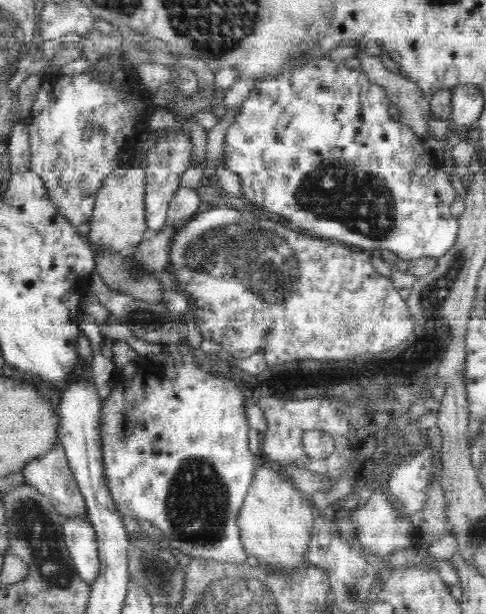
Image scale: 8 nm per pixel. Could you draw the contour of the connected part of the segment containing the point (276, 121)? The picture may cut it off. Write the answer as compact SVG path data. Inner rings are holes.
M326 57L294 67L290 72L280 76L273 76L268 80L256 83L247 99L240 105L240 114L235 123L226 130L224 138L223 166L239 175L242 194L259 210L267 210L275 214L275 218L282 222L293 222L293 228L307 230L307 235L333 238L336 242L343 242L359 246L359 248L379 248L394 252L399 259L415 260L421 257L435 257L437 260L455 244L458 235L458 219L451 216L451 204L455 200L455 189L450 180L445 180L445 174L435 168L431 156L425 152L421 140L417 142L413 128L394 122L389 115L390 98L388 92L377 83L373 83L365 75L365 71L351 70L341 61L333 61Z

